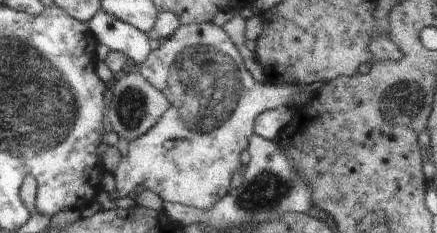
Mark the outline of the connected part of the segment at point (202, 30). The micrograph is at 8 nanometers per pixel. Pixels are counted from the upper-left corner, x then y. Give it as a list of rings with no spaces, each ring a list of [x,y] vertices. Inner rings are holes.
[[[200,23],[200,24],[189,24],[180,25],[167,39],[161,41],[160,48],[156,50],[151,50],[150,54],[146,57],[144,63],[137,67],[139,73],[156,89],[170,101],[170,106],[168,110],[159,118],[159,121],[144,133],[139,136],[136,140],[130,141],[128,143],[128,155],[126,157],[122,156],[121,163],[114,172],[116,180],[116,188],[111,195],[105,196],[108,200],[115,198],[122,198],[128,196],[130,191],[136,188],[137,184],[142,184],[146,190],[158,194],[164,202],[168,201],[171,203],[178,203],[187,207],[194,207],[196,210],[207,211],[211,209],[219,200],[222,200],[224,196],[228,194],[230,188],[230,180],[234,173],[240,173],[239,168],[241,166],[240,153],[242,150],[246,149],[250,140],[250,137],[255,134],[253,129],[254,121],[259,114],[264,111],[269,111],[270,109],[275,109],[278,107],[294,107],[296,105],[303,105],[306,101],[309,101],[314,97],[315,93],[298,94],[297,92],[302,87],[303,84],[296,83],[282,83],[282,84],[264,84],[256,81],[252,75],[248,72],[246,67],[244,67],[244,61],[238,53],[238,49],[232,39],[222,30],[222,27],[215,25],[214,23]],[[290,100],[294,100],[294,104],[290,105]]]

